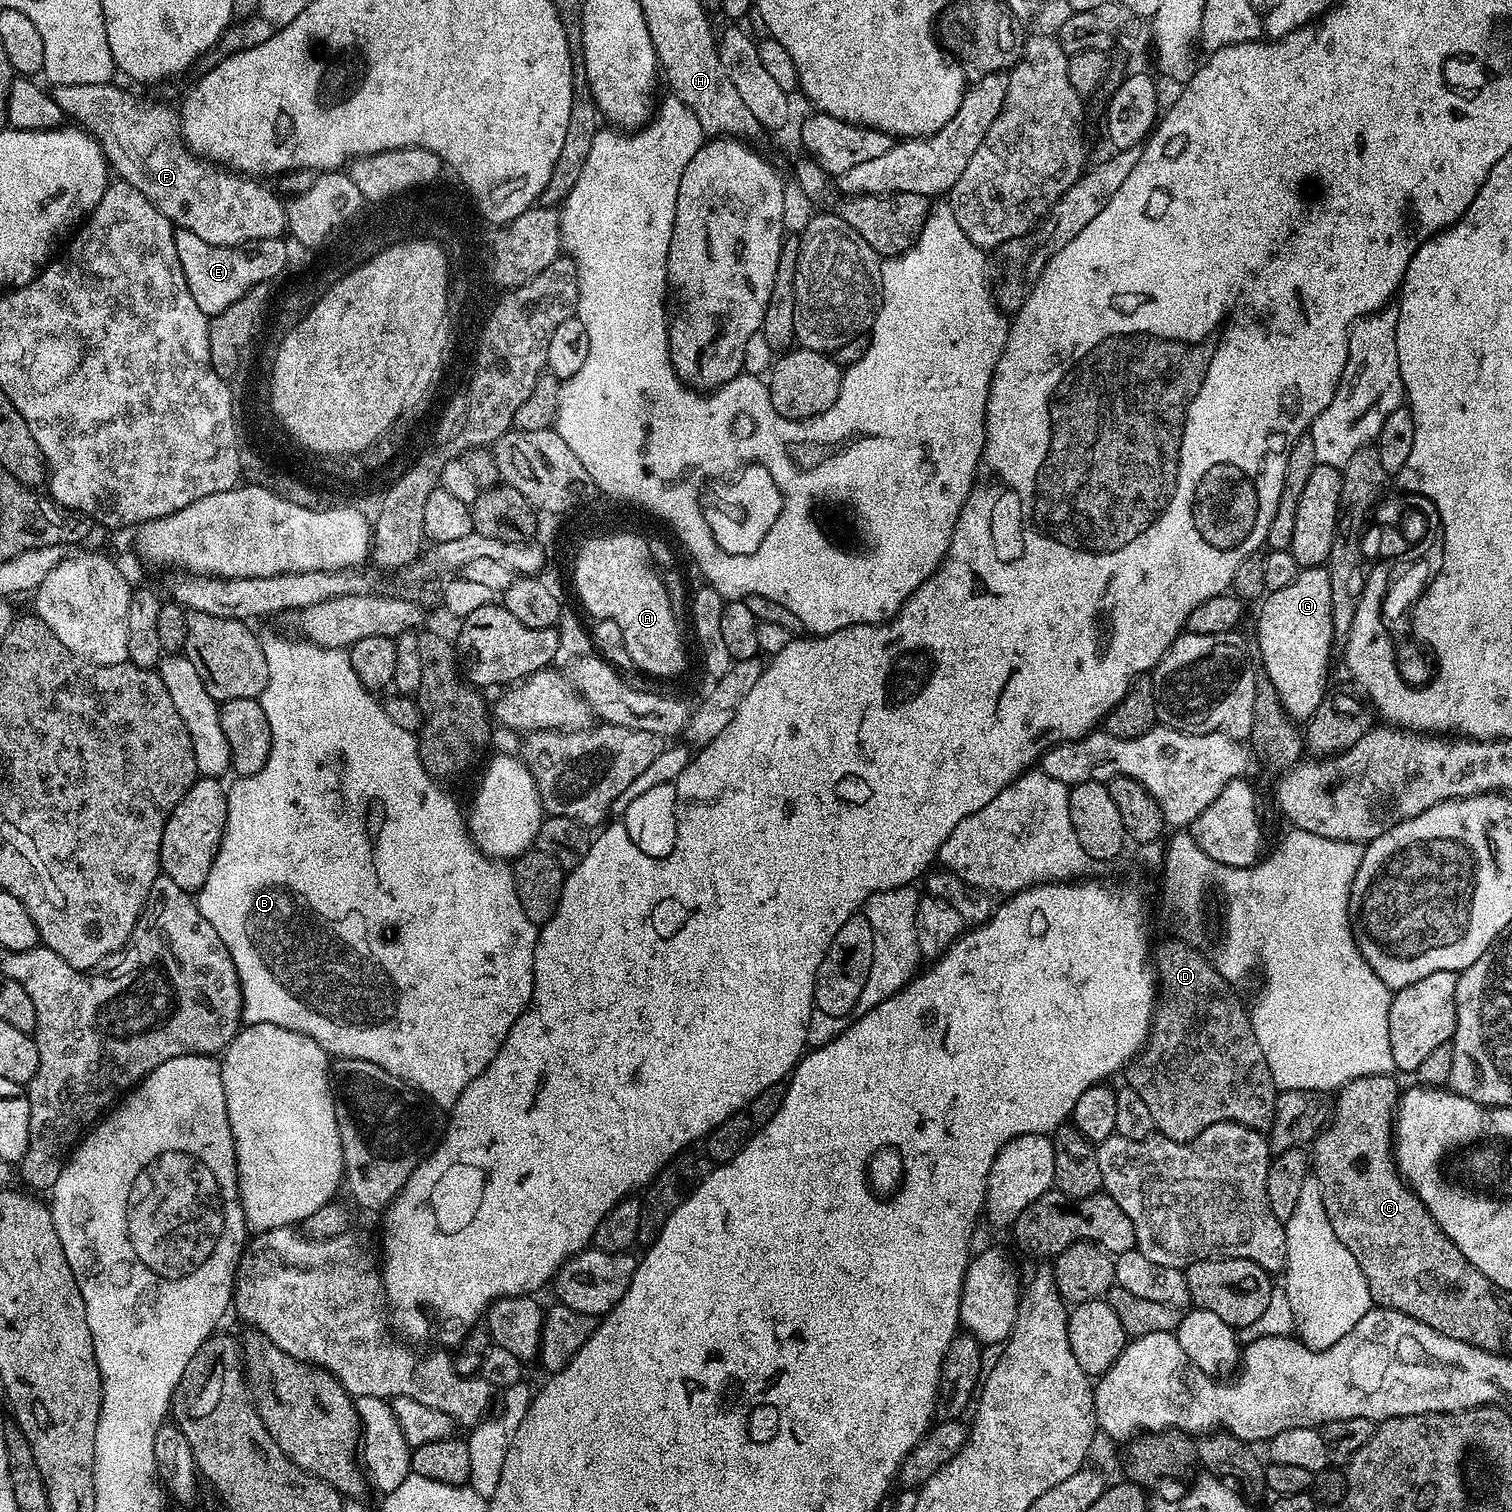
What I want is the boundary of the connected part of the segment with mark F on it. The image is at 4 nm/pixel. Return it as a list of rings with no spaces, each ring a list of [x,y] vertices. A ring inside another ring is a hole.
[[[116,82],[107,84],[58,84],[51,89],[54,102],[69,121],[95,136],[104,157],[108,159],[111,171],[119,179],[130,182],[163,214],[176,228],[198,234],[202,242],[218,246],[251,244],[254,240],[275,240],[288,232],[288,209],[277,193],[267,188],[267,183],[247,175],[233,172],[205,157],[196,155],[184,142],[180,118],[175,107],[168,104],[151,104],[123,92]]]

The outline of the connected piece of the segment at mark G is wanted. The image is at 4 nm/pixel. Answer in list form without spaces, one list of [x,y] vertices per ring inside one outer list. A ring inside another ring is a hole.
[[[1327,567],[1299,569],[1286,586],[1268,592],[1260,606],[1256,644],[1264,663],[1262,672],[1274,684],[1282,706],[1292,720],[1307,722],[1329,691],[1328,663],[1332,660],[1334,637]]]

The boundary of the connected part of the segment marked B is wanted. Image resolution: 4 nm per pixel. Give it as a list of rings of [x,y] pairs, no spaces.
[[[276,632],[262,636],[260,645],[266,654],[268,685],[258,699],[270,722],[270,754],[258,774],[241,776],[233,788],[227,789],[224,837],[206,882],[194,896],[202,918],[214,926],[236,967],[244,999],[243,1023],[277,1024],[314,1038],[333,1057],[374,1062],[374,1066],[415,1088],[421,1097],[429,1096],[437,1109],[451,1110],[460,1092],[490,1066],[506,1034],[532,1002],[537,925],[526,918],[526,910],[518,902],[511,867],[493,862],[472,843],[462,808],[460,812],[426,770],[417,737],[393,722],[383,703],[358,682],[347,651],[323,648],[303,638],[291,640]]]

